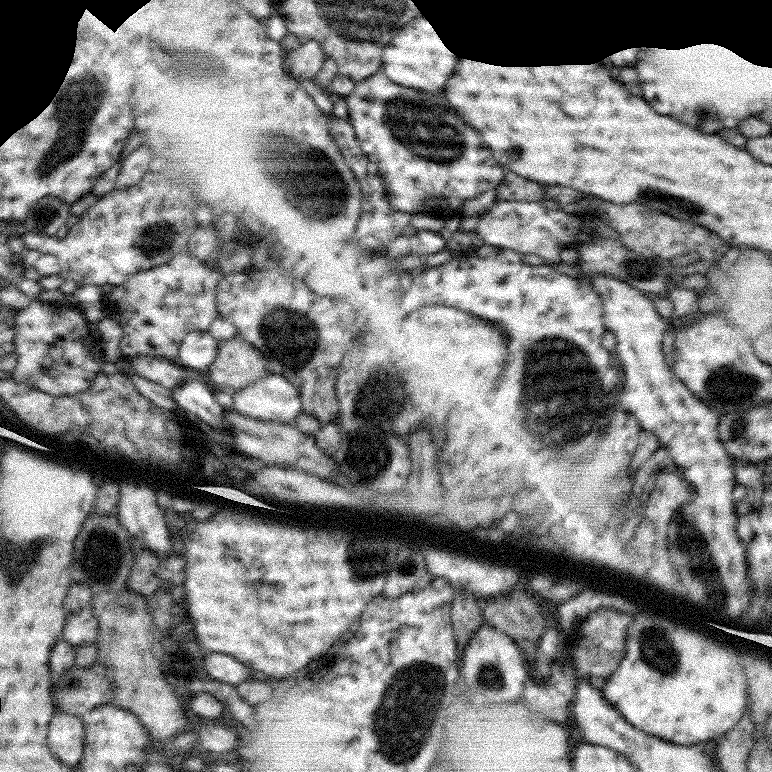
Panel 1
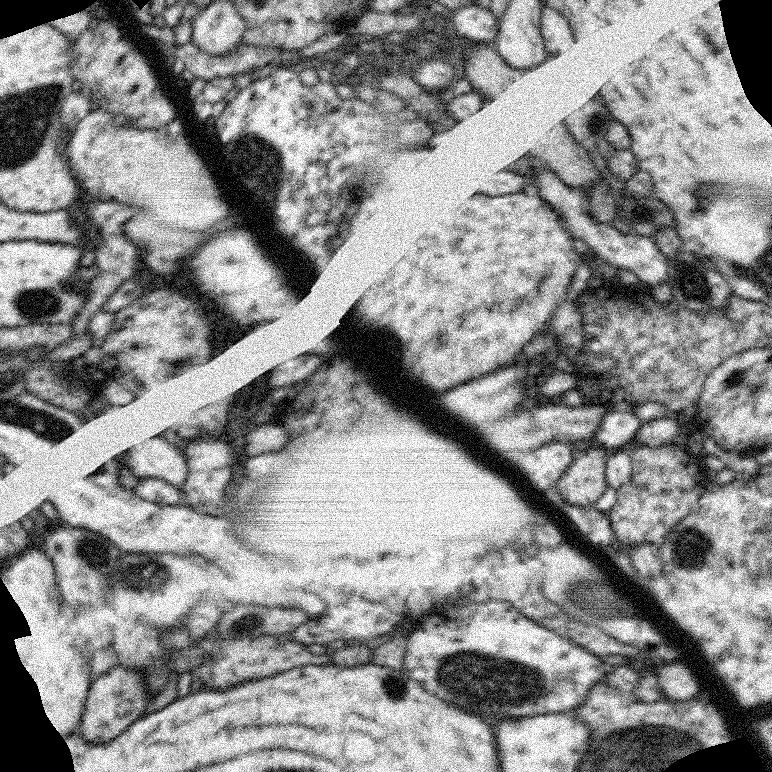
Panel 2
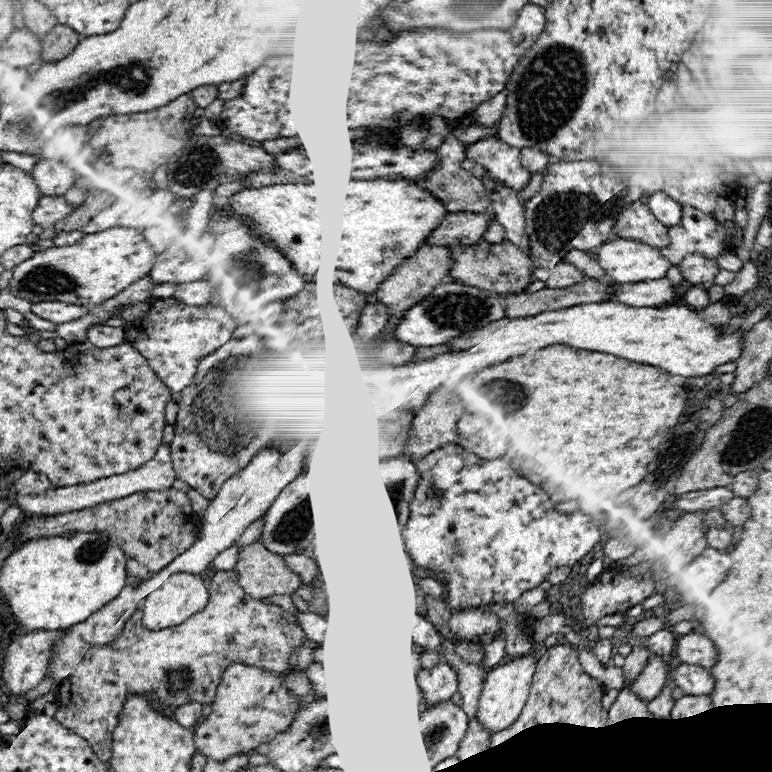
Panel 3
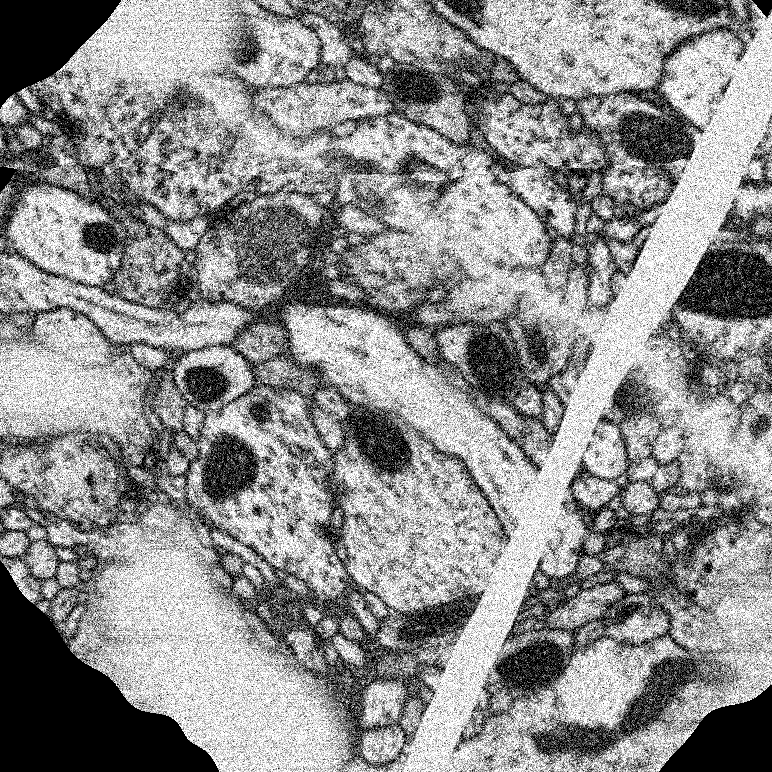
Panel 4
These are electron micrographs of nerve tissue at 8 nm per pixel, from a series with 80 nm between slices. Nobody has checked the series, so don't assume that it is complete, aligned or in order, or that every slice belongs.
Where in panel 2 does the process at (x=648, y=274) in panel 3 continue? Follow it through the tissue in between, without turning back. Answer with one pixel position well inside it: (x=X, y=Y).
(x=544, y=467)

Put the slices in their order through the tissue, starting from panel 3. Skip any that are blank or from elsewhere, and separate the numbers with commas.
3, 4, 1, 2

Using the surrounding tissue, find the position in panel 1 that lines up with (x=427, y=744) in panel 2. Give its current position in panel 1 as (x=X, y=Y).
(x=503, y=93)

